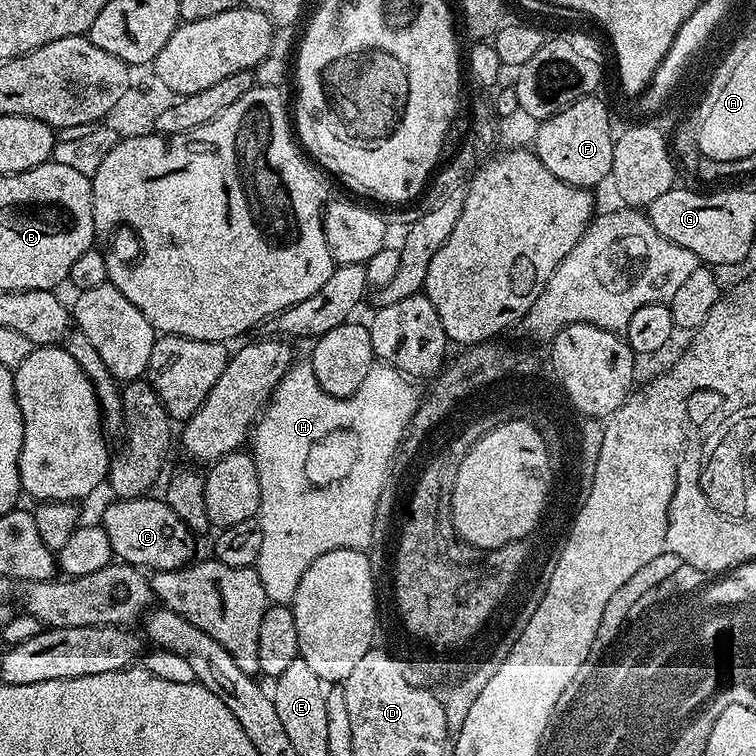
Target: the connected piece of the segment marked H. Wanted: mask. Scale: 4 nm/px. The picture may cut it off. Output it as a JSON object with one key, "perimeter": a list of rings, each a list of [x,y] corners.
{"perimeter":[[[297,359],[280,379],[250,433],[250,451],[258,466],[258,486],[262,486],[262,498],[258,513],[258,519],[262,526],[262,550],[258,550],[258,558],[254,567],[258,578],[262,578],[262,586],[272,604],[291,605],[294,594],[298,590],[298,582],[302,582],[302,574],[306,574],[306,570],[310,570],[310,562],[314,562],[314,558],[322,558],[322,554],[326,554],[330,550],[355,548],[358,544],[368,542],[368,535],[371,532],[372,508],[375,507],[377,489],[380,488],[381,476],[384,474],[385,460],[398,454],[399,446],[403,443],[409,424],[414,418],[416,407],[422,399],[421,390],[416,389],[419,387],[409,377],[403,376],[398,369],[392,368],[389,364],[379,362],[373,363],[370,374],[366,374],[362,386],[358,386],[358,390],[353,396],[347,398],[331,396],[326,394],[326,390],[322,390],[322,386],[318,386],[318,378],[314,378],[311,363],[307,359],[299,360]]]}

